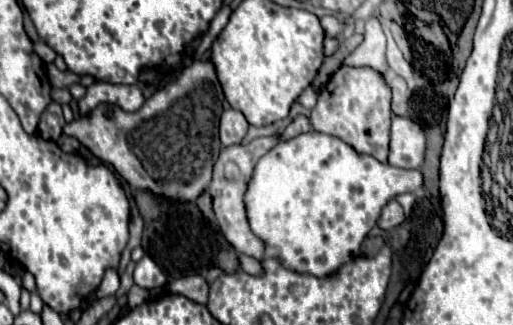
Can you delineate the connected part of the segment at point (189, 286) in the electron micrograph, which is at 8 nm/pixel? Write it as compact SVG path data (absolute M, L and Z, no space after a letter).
M193 276L193 278L179 278L175 282L171 282L167 286L167 290L171 294L181 294L197 304L207 304L207 292L209 292L209 286L207 282L201 278L201 276Z

